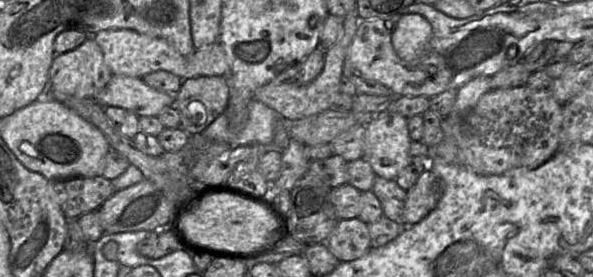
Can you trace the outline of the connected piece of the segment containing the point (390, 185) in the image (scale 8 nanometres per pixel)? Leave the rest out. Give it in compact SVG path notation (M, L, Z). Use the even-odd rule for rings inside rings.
M376 176L372 191L380 201L383 215L402 224L407 191L402 189L395 179L380 176Z

